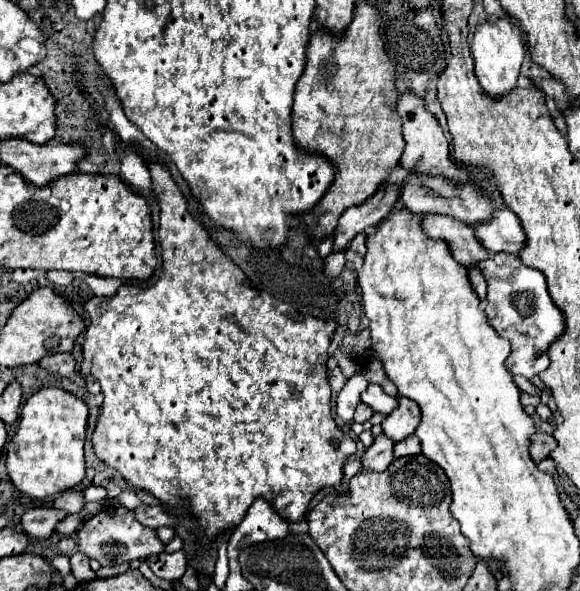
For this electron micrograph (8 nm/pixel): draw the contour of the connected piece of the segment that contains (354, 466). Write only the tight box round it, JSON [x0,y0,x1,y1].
[342,459,361,487]

